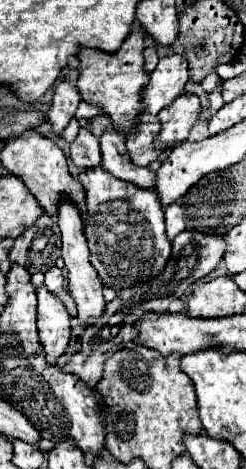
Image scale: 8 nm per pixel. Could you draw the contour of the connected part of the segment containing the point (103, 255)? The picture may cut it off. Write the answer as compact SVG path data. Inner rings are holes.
M102 167L80 173L78 181L86 189L86 239L90 261L102 283L114 291L122 291L150 281L142 277L158 277L166 269L172 251L158 193L116 179Z

